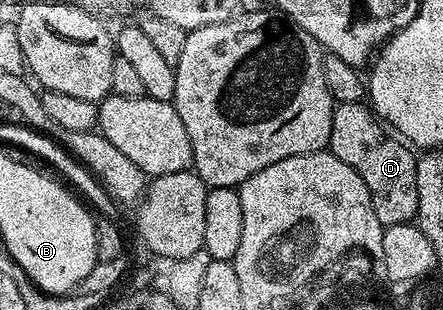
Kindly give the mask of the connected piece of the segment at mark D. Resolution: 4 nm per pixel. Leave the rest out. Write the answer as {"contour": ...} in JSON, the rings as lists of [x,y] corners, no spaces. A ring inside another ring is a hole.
{"contour":[[[367,103],[336,104],[333,107],[327,151],[346,162],[346,166],[350,166],[360,175],[362,182],[366,182],[374,214],[378,214],[378,222],[385,228],[410,224],[417,219],[417,153],[403,139],[393,135]]]}

